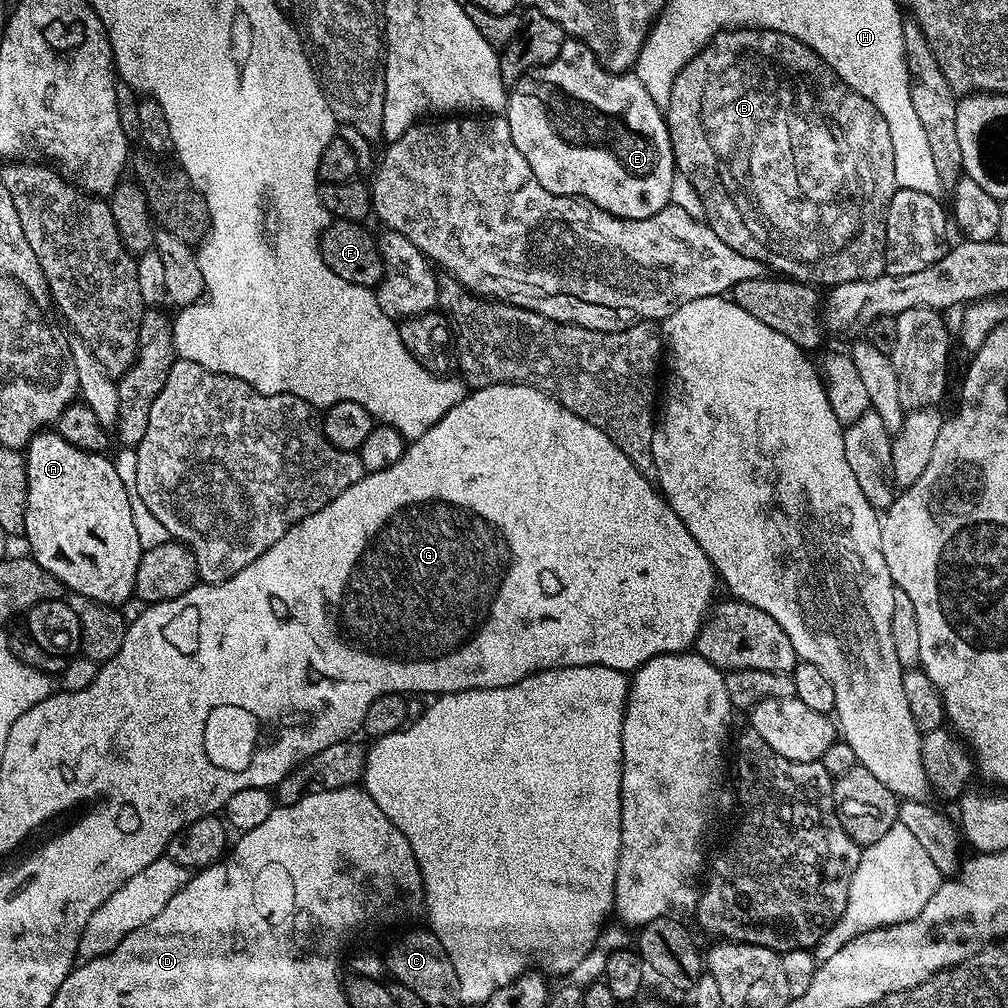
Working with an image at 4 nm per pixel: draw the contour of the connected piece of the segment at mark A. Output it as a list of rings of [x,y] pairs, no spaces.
[[[41,430],[32,437],[26,449],[26,514],[23,539],[28,539],[27,551],[33,560],[60,579],[69,593],[77,592],[88,602],[109,606],[124,606],[133,599],[136,590],[138,562],[142,551],[137,527],[131,518],[130,499],[114,463],[107,455],[87,452],[70,446],[55,430]]]

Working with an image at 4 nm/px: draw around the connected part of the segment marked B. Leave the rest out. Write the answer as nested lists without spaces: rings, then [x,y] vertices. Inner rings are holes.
[[[729,28],[717,32],[712,41],[693,60],[686,62],[686,66],[682,66],[682,70],[674,78],[672,89],[670,90],[670,98],[668,99],[668,106],[664,112],[664,121],[668,124],[668,133],[670,134],[670,146],[676,159],[677,173],[690,180],[690,186],[694,186],[694,190],[698,192],[698,198],[702,198],[704,220],[708,227],[714,230],[714,234],[718,234],[718,238],[722,238],[722,242],[726,242],[726,246],[730,246],[730,250],[738,250],[738,254],[744,254],[750,258],[754,258],[766,266],[771,265],[771,260],[775,256],[780,260],[793,260],[796,263],[797,273],[795,272],[795,275],[801,281],[813,286],[821,286],[820,284],[824,284],[823,286],[831,286],[841,284],[842,282],[862,282],[870,278],[883,276],[884,251],[886,250],[886,224],[880,224],[880,222],[886,222],[886,218],[878,218],[878,214],[872,214],[872,220],[870,220],[870,208],[868,208],[866,200],[862,200],[856,194],[844,192],[844,188],[840,192],[836,190],[828,198],[812,198],[802,188],[800,178],[798,178],[798,166],[796,166],[796,162],[810,162],[808,166],[812,166],[812,160],[796,160],[794,158],[794,148],[792,148],[792,138],[790,138],[790,122],[792,120],[800,120],[800,118],[820,118],[822,120],[820,124],[824,124],[826,130],[832,130],[832,136],[838,142],[838,146],[836,146],[838,152],[848,152],[854,158],[856,156],[864,158],[864,152],[868,150],[868,146],[870,148],[880,148],[880,154],[876,154],[876,158],[866,160],[866,162],[872,162],[872,166],[876,166],[876,172],[880,172],[880,176],[882,176],[882,178],[876,178],[876,180],[882,180],[884,182],[882,186],[886,188],[884,192],[874,192],[874,196],[876,196],[878,202],[894,198],[898,187],[894,178],[894,142],[890,142],[889,127],[886,126],[885,119],[880,114],[880,109],[872,103],[871,99],[854,91],[814,49],[806,46],[801,40],[794,38],[790,34],[782,34],[769,28]],[[806,108],[812,108],[810,110],[812,116],[800,116],[802,110],[806,110]],[[848,122],[854,122],[854,124],[860,122],[860,128],[846,126]],[[872,140],[880,142],[880,146],[872,146]]]

